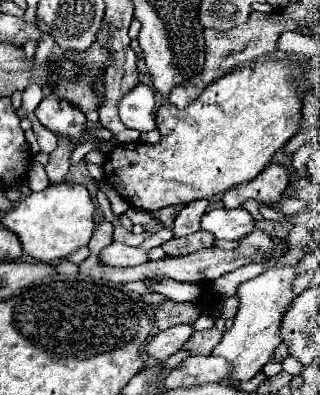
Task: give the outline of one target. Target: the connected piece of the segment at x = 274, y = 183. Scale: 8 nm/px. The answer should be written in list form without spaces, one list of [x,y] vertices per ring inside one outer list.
[[[270,164],[254,180],[228,190],[222,202],[224,202],[224,208],[240,208],[248,198],[256,200],[260,206],[276,204],[278,200],[282,200],[282,194],[288,184],[290,184],[288,170],[278,164]]]

